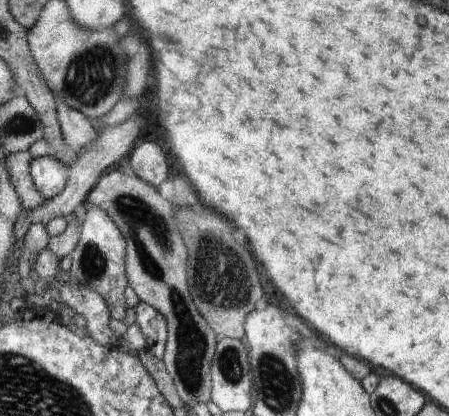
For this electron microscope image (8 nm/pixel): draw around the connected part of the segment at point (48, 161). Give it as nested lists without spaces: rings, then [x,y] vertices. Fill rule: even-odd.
[[[41,157],[31,160],[29,172],[44,201],[57,197],[65,188],[68,169],[58,160],[50,157]]]

